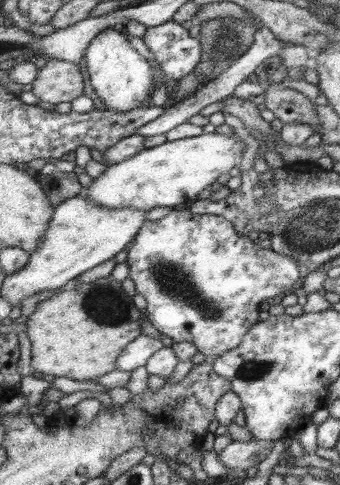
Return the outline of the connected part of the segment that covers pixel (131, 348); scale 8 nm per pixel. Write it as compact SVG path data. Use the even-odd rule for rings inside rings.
M148 335L136 337L136 339L128 344L122 355L119 356L117 365L120 371L134 371L142 365L146 365L147 361L156 353L156 351L164 347L160 339L154 339Z

